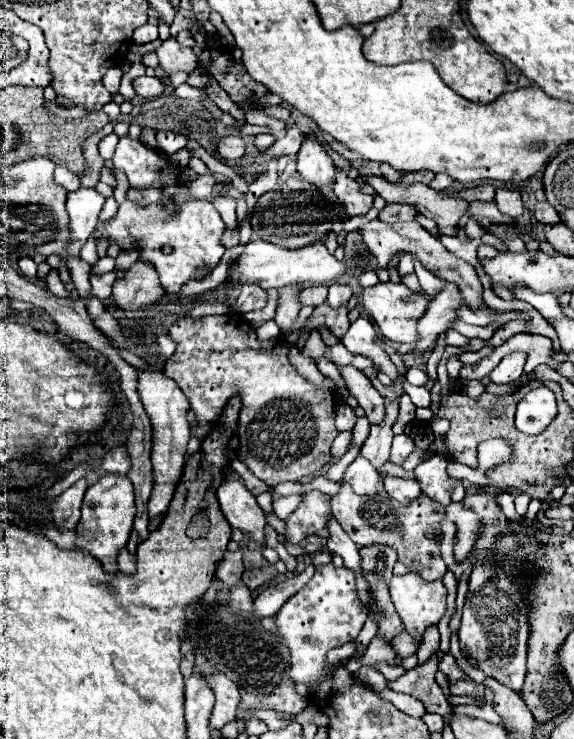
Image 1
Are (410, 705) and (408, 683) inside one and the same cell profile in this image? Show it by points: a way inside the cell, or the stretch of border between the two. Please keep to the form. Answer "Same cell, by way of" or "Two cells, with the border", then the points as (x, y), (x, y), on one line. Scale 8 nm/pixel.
Two cells, with the border (388, 687), (395, 692), (415, 696), (415, 698), (423, 702), (426, 712)

